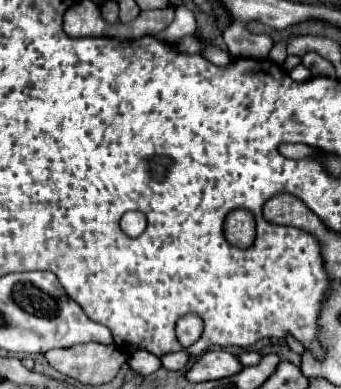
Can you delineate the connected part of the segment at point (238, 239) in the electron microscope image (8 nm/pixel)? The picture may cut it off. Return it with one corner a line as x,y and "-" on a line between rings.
235,210
227,216
225,236
235,246
249,246
253,242
253,214

